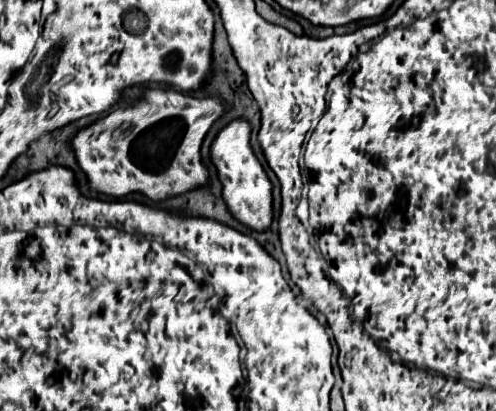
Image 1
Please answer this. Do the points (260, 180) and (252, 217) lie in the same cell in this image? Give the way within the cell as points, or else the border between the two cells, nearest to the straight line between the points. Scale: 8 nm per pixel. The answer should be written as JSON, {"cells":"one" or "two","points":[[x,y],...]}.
{"cells":"one","points":[[261,212]]}

